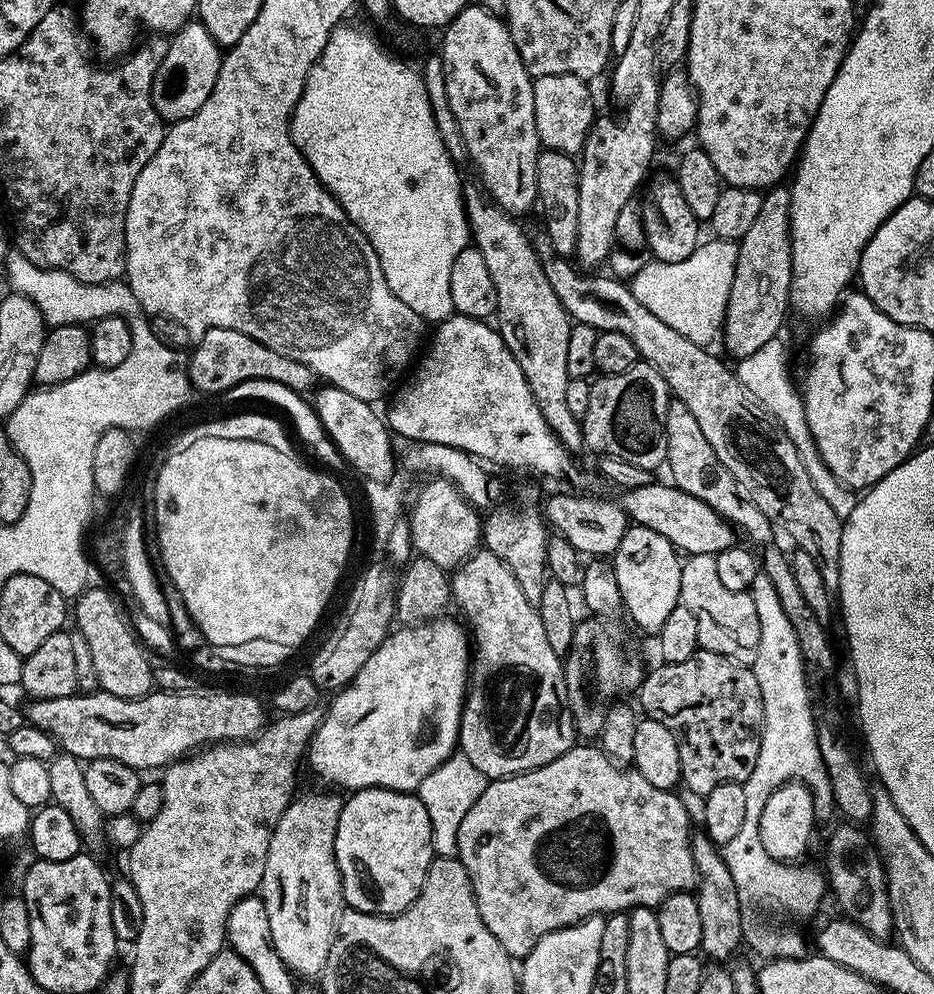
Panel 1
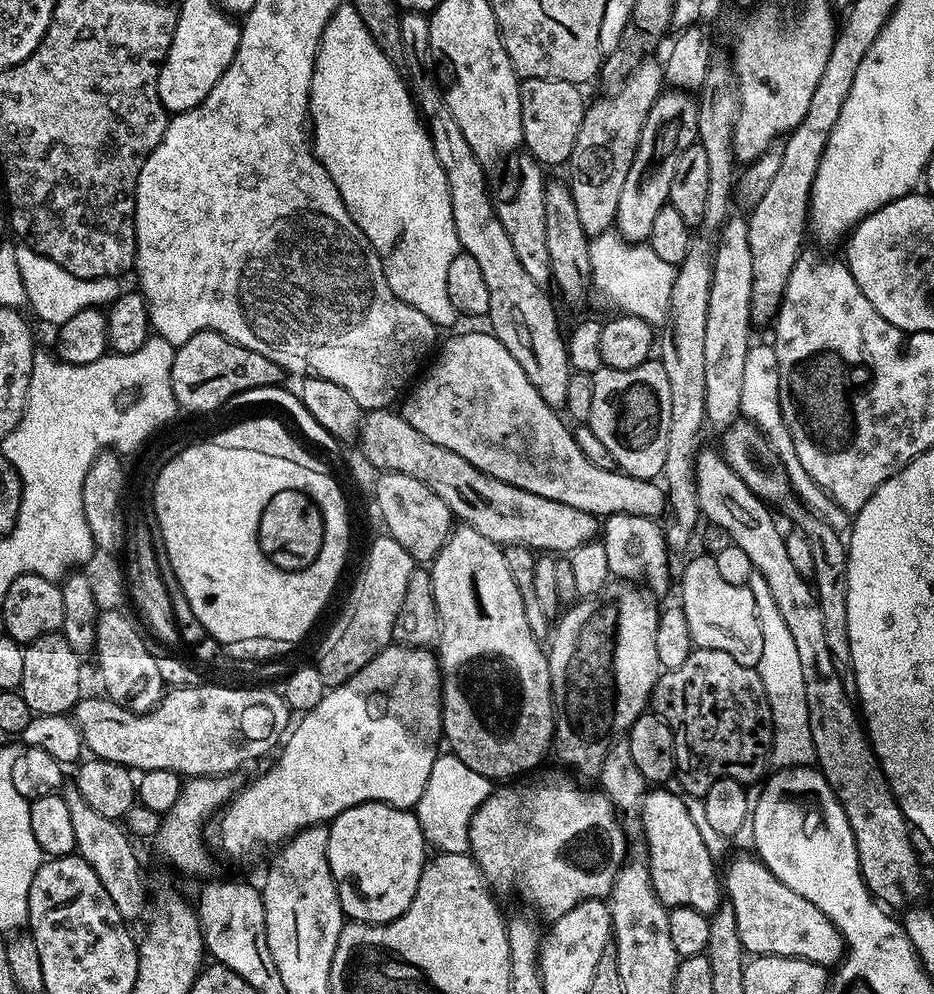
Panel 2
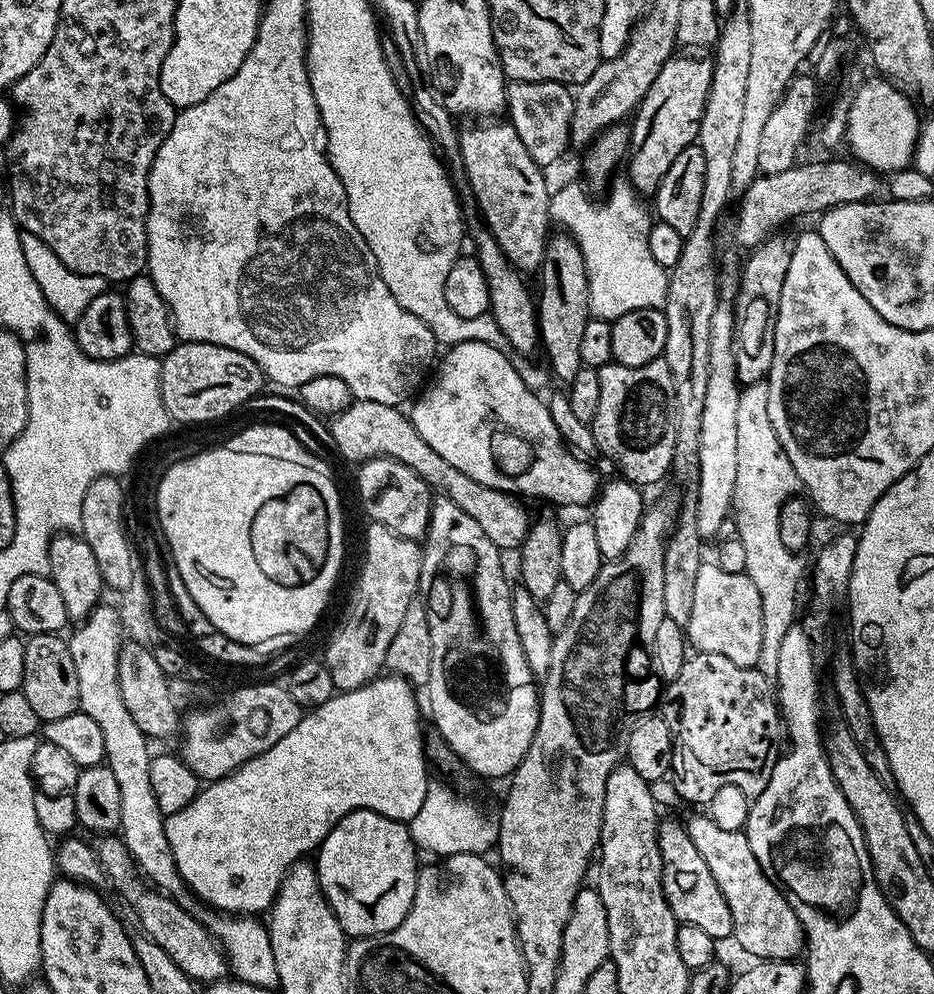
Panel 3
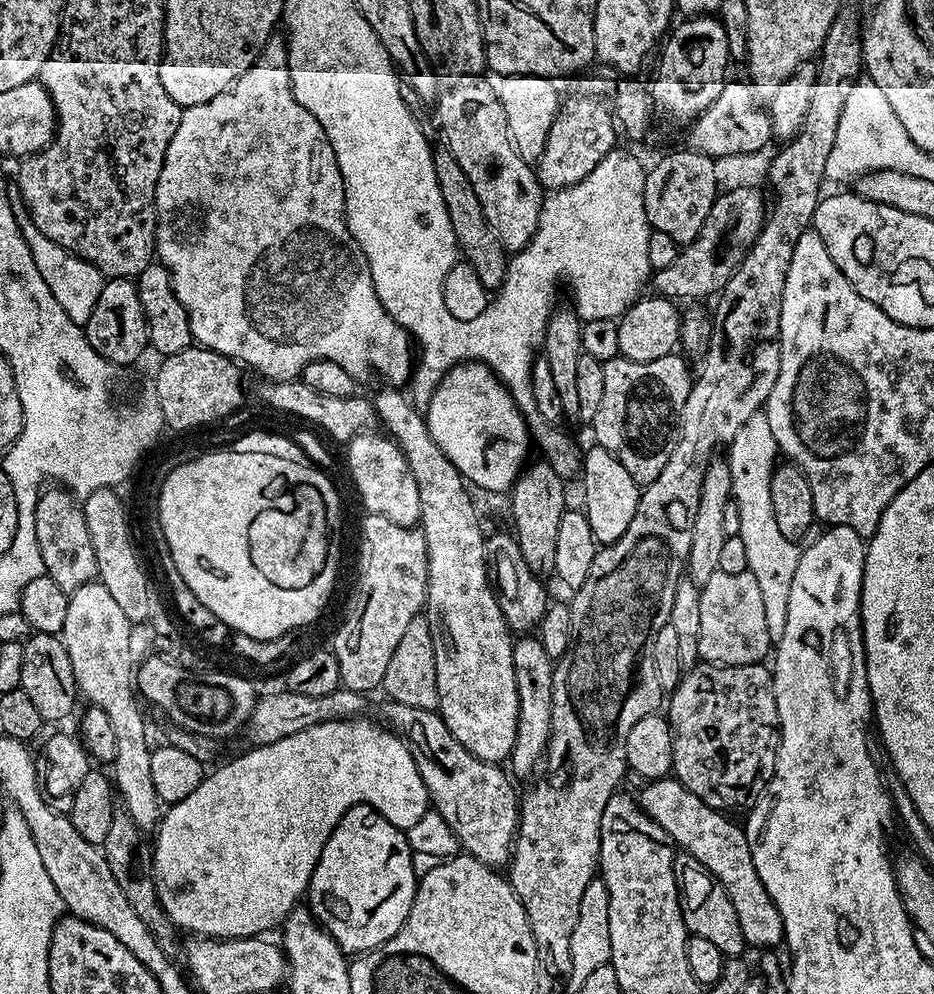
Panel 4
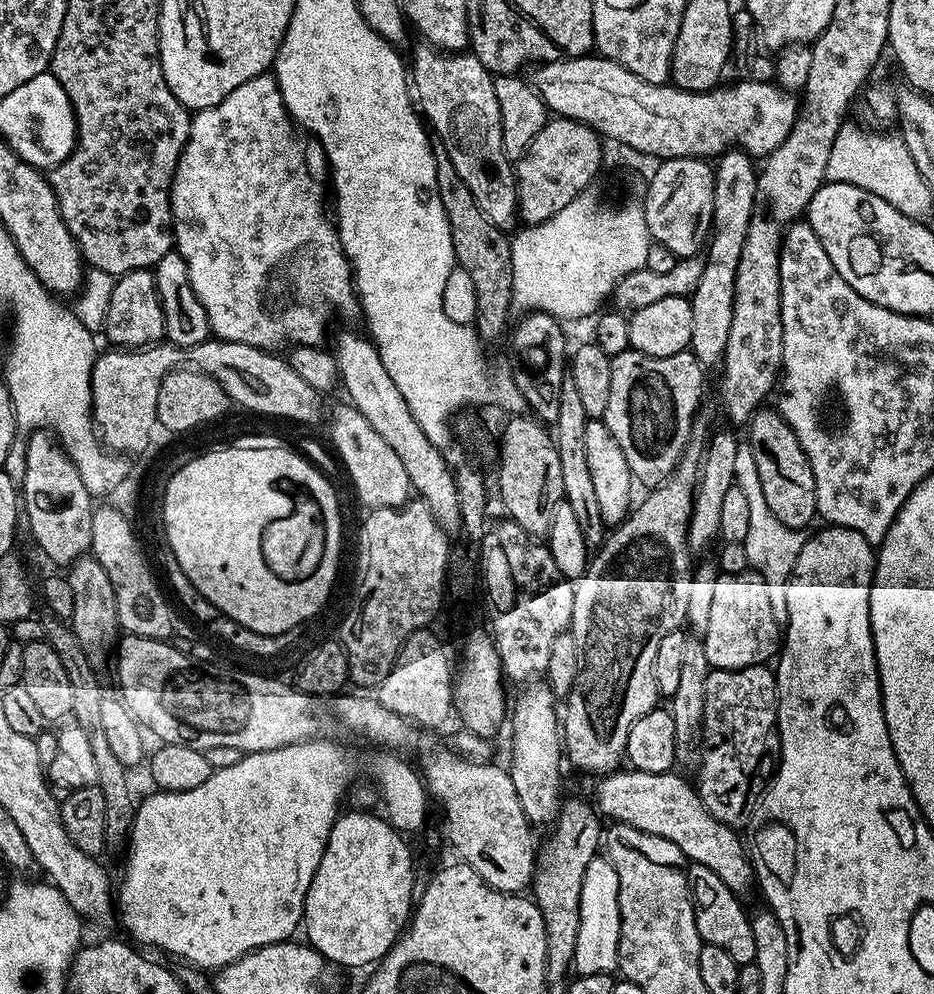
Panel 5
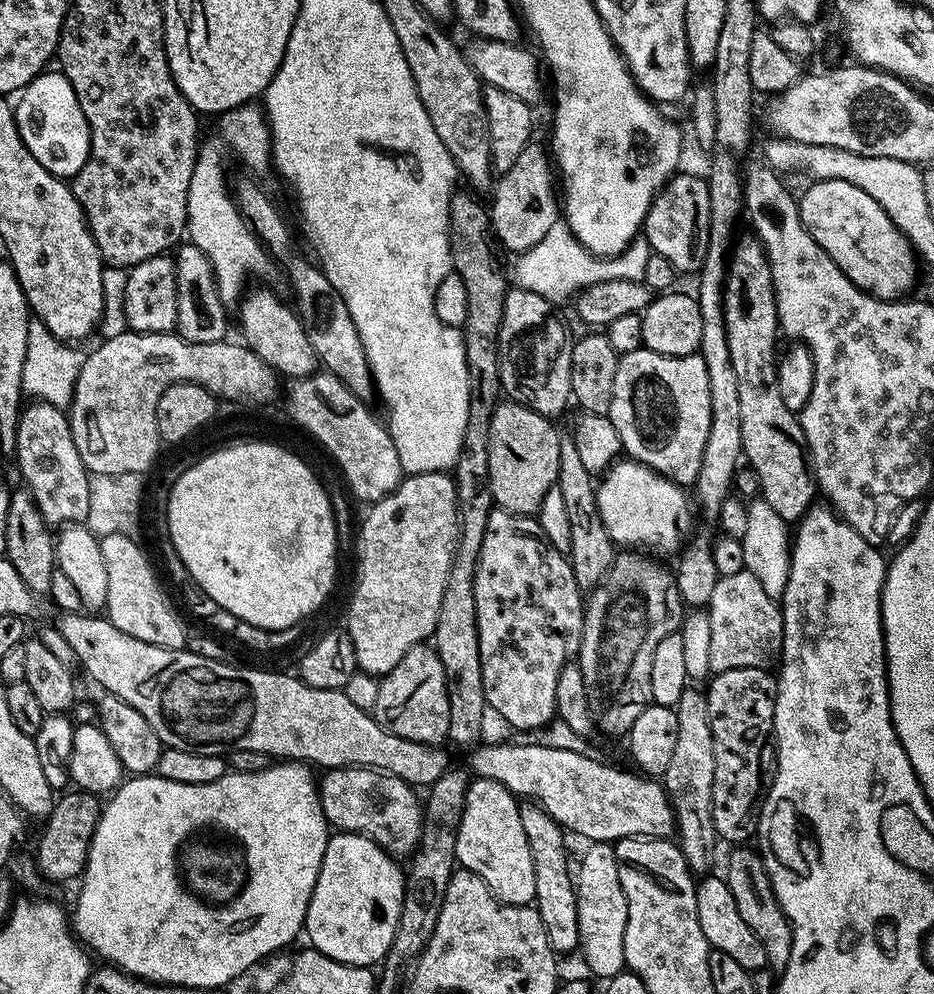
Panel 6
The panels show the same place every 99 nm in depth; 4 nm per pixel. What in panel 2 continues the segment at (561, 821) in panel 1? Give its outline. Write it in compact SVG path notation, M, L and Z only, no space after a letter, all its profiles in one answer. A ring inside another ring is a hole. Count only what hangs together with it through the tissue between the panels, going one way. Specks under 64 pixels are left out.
M552 772L537 784L497 787L468 827L468 852L493 893L524 891L548 922L562 918L578 902L607 897L630 848L611 800L603 791L579 788L568 776ZM664 786L653 787L645 795L644 805L640 808L639 821L652 885L657 898L667 909L688 906L711 914L722 903L722 880L718 875L717 861L712 859L710 851L702 842L701 832L690 818L684 796L675 796L674 793L667 792L668 790Z

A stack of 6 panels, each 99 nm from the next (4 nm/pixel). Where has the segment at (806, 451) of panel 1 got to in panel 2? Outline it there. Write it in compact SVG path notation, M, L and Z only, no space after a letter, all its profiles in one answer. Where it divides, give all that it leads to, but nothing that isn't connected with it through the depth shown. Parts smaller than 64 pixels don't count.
M771 343L756 344L749 347L746 354L746 367L742 373L742 398L740 399L741 413L751 423L759 428L763 436L770 438L773 452L776 453L780 465L786 470L786 480L790 485L791 491L796 492L804 500L825 499L823 490L802 470L802 462L798 462L798 454L794 450L794 442L788 433L786 422L782 418L780 409L780 395L778 394L778 358L776 357L775 347Z

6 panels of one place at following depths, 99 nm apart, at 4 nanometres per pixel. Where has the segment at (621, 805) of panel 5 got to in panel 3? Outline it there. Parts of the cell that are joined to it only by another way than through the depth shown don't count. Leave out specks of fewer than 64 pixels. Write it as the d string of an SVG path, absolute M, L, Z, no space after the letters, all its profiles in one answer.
M708 814L690 817L686 827L698 854L702 854L706 866L710 866L710 874L714 874L714 882L718 882L726 906L730 906L730 918L734 918L732 936L737 946L757 961L795 961L799 957L796 955L799 952L801 955L806 948L804 928L780 891L780 885L762 870L758 858L754 858L747 831L722 830Z

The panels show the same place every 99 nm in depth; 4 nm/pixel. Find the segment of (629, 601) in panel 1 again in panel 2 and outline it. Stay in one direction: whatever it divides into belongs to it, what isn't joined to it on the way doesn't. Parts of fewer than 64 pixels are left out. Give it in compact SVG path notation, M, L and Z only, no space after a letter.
M612 514L603 521L602 542L606 546L606 558L613 577L643 582L656 594L667 590L670 553L664 541L663 527L653 517Z

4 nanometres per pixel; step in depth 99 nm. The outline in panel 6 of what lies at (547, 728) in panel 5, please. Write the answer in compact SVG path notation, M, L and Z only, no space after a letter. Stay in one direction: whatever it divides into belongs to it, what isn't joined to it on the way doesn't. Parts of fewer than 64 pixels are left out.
M535 802L520 804L522 830L526 833L526 843L530 846L530 858L534 862L534 907L538 918L542 918L542 926L546 930L546 938L553 952L563 954L580 947L580 931L578 930L578 902L576 901L576 885L574 872L568 869L568 848L564 845L565 829L545 808Z

